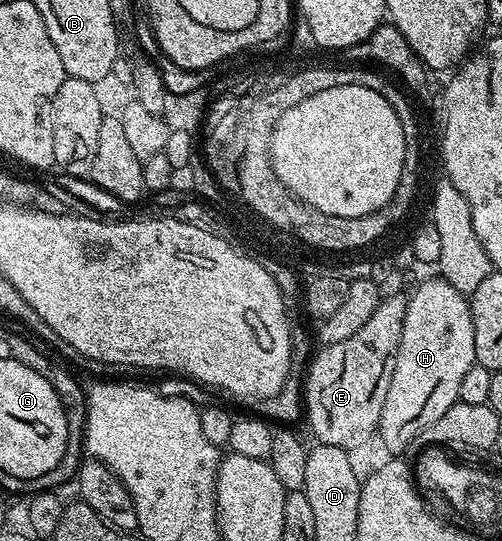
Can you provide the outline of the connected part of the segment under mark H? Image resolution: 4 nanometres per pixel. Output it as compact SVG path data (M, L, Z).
M434 279L425 281L415 293L410 293L407 301L399 353L377 429L378 439L383 439L391 454L403 454L410 440L418 441L429 425L456 404L461 378L477 363L470 299L449 286L447 280Z

